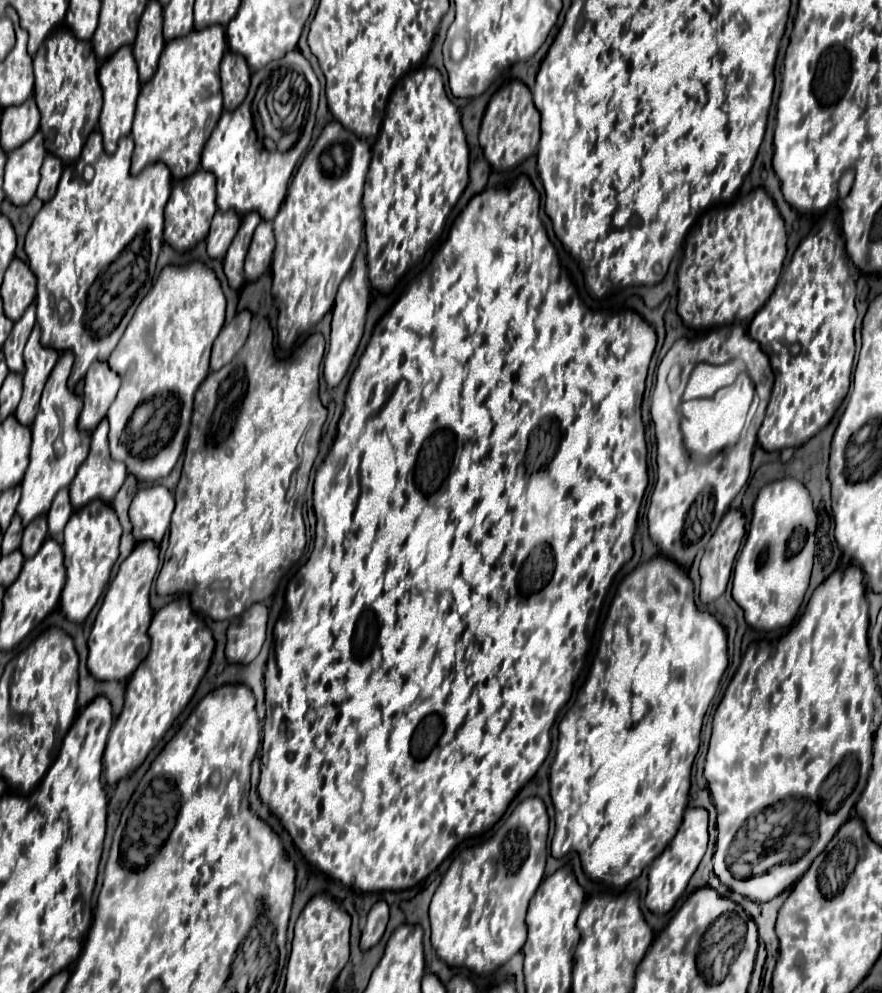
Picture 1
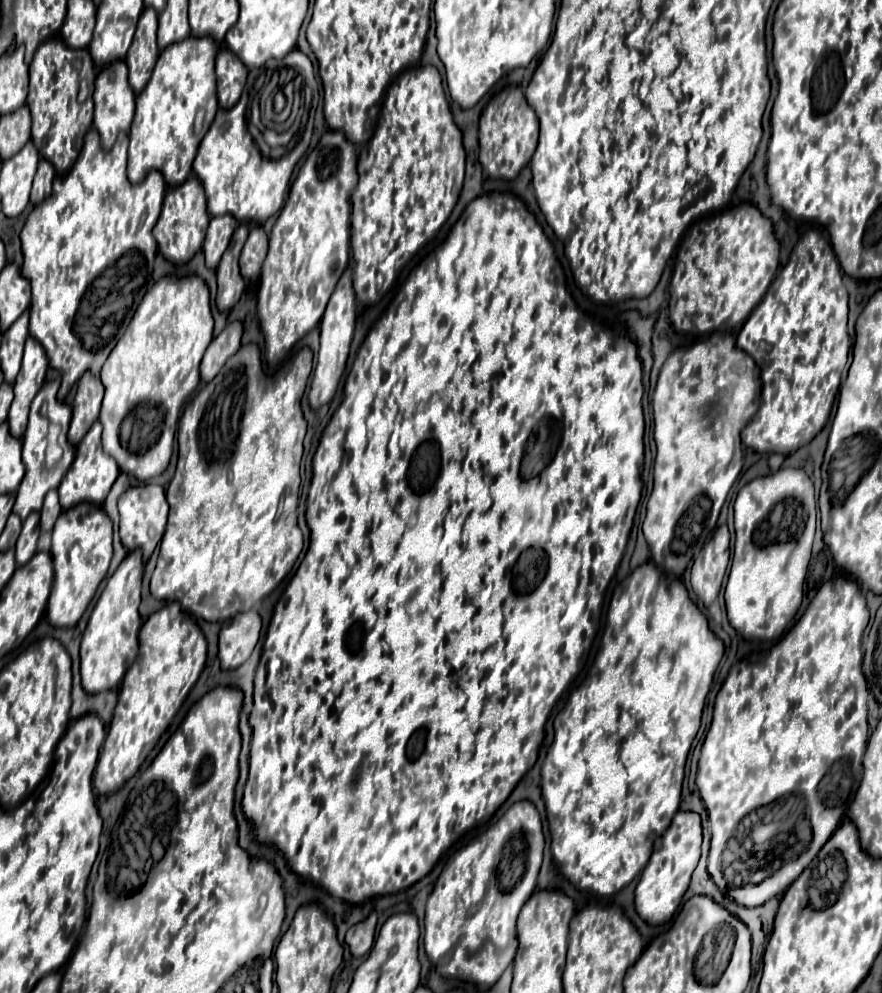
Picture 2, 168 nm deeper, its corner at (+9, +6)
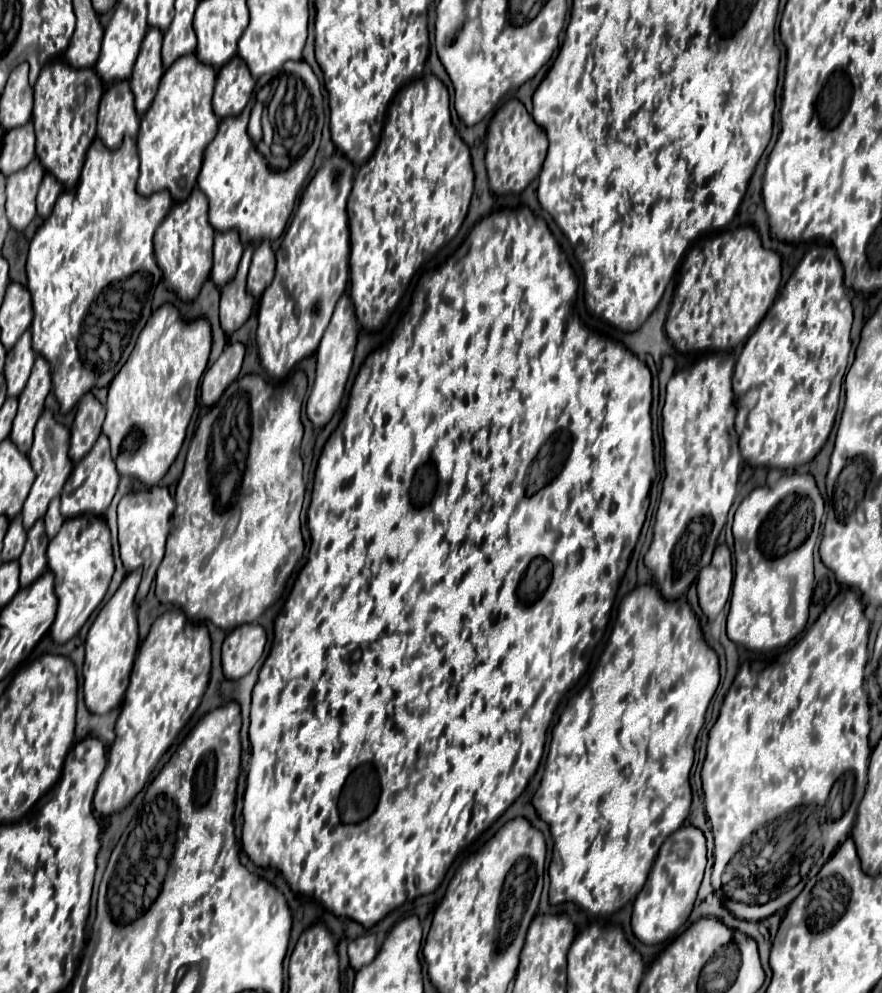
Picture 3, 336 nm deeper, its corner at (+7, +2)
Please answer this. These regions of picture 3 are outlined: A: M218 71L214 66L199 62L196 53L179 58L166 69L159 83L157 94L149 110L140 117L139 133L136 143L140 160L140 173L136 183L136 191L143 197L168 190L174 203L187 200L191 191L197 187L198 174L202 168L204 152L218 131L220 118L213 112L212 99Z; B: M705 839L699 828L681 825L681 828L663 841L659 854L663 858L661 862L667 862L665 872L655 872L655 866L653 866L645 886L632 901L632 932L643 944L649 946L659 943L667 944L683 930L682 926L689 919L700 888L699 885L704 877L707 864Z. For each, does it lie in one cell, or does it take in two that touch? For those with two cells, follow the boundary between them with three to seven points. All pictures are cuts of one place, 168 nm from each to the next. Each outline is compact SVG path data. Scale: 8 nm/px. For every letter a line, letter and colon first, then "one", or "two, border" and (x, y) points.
A: one
B: one

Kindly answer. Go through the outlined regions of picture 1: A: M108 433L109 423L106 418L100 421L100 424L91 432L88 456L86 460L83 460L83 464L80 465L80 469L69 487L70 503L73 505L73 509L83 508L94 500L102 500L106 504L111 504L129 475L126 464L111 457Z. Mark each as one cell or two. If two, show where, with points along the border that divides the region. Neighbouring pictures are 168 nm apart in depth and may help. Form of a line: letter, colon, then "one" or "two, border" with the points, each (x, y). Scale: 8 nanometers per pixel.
A: one

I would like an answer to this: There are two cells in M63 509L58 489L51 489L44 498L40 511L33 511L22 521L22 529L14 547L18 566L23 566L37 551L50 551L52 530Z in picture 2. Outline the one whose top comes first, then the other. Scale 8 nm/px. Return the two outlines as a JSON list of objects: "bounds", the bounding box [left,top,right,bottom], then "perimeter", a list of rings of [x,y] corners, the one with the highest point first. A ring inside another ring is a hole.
[{"bounds":[38,489,63,551],"perimeter":[[[51,489],[44,498],[43,507],[40,510],[40,534],[38,538],[38,551],[50,551],[52,544],[52,530],[57,518],[63,509],[59,501],[58,489]]]},{"bounds":[14,511,40,566],"perimeter":[[[33,511],[22,521],[22,529],[14,547],[15,559],[18,566],[23,566],[38,551],[37,544],[40,534],[40,511]]]}]

